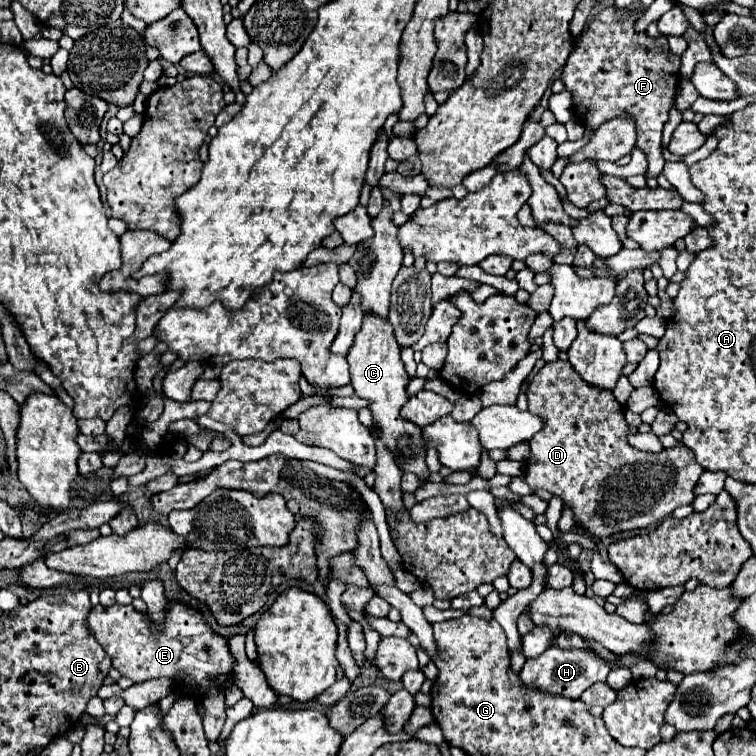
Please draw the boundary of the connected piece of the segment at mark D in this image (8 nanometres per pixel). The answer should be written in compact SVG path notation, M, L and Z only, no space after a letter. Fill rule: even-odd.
M558 360L554 364L546 364L528 384L526 398L528 410L532 414L540 414L546 422L546 428L540 430L540 434L536 434L536 438L530 442L532 458L526 462L524 480L532 490L544 488L554 496L560 496L564 504L572 506L576 524L582 524L588 534L606 538L616 532L642 530L668 518L678 506L692 504L694 486L704 472L692 450L682 442L674 448L664 448L660 454L632 450L626 442L628 424L624 420L622 406L606 390L592 390L592 386L584 386L568 362Z

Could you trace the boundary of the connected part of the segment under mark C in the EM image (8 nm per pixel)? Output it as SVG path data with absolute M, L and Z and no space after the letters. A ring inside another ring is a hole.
M366 314L362 320L360 332L354 336L354 342L348 352L348 364L350 364L350 376L352 376L352 386L356 390L356 396L370 400L370 410L374 416L374 430L378 430L380 438L388 442L388 448L394 450L396 458L396 438L410 434L410 444L412 450L416 450L416 458L410 460L400 460L398 466L402 472L414 472L420 478L428 482L430 470L426 468L424 462L424 450L422 450L422 438L420 438L420 428L414 426L408 420L400 418L400 408L408 400L406 396L406 386L410 382L404 364L400 360L400 346L396 346L394 330L386 318L380 318L376 314Z

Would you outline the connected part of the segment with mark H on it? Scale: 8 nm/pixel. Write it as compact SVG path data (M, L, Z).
M552 646L544 654L540 654L538 658L528 658L522 672L520 672L520 678L524 680L524 686L540 688L550 694L562 694L568 698L580 698L580 694L586 688L590 688L592 684L606 682L608 672L610 672L608 664L602 658L598 658L596 654L592 654L590 650Z

